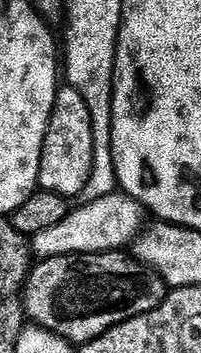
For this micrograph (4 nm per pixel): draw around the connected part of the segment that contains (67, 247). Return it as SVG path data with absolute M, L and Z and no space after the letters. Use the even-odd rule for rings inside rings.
M125 193L102 196L98 200L83 202L79 206L75 206L69 211L64 217L64 221L52 225L52 229L44 229L32 236L32 251L39 260L60 257L61 255L91 255L105 251L122 251L129 248L144 230L144 222L142 223L144 208L142 204L137 203L132 196Z

